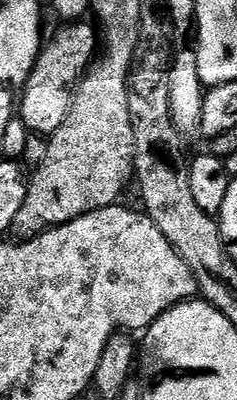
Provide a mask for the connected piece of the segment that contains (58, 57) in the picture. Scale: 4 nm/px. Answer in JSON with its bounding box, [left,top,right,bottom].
[16,20,100,136]

